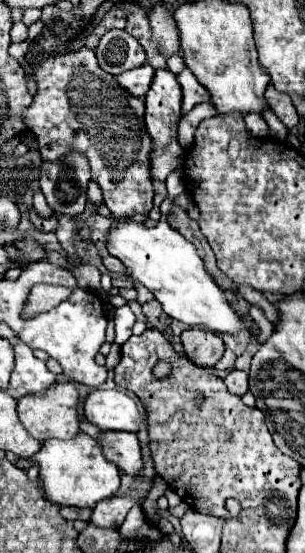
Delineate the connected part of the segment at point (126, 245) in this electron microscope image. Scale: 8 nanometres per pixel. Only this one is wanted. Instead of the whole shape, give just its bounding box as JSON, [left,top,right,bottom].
[107,172,243,335]

